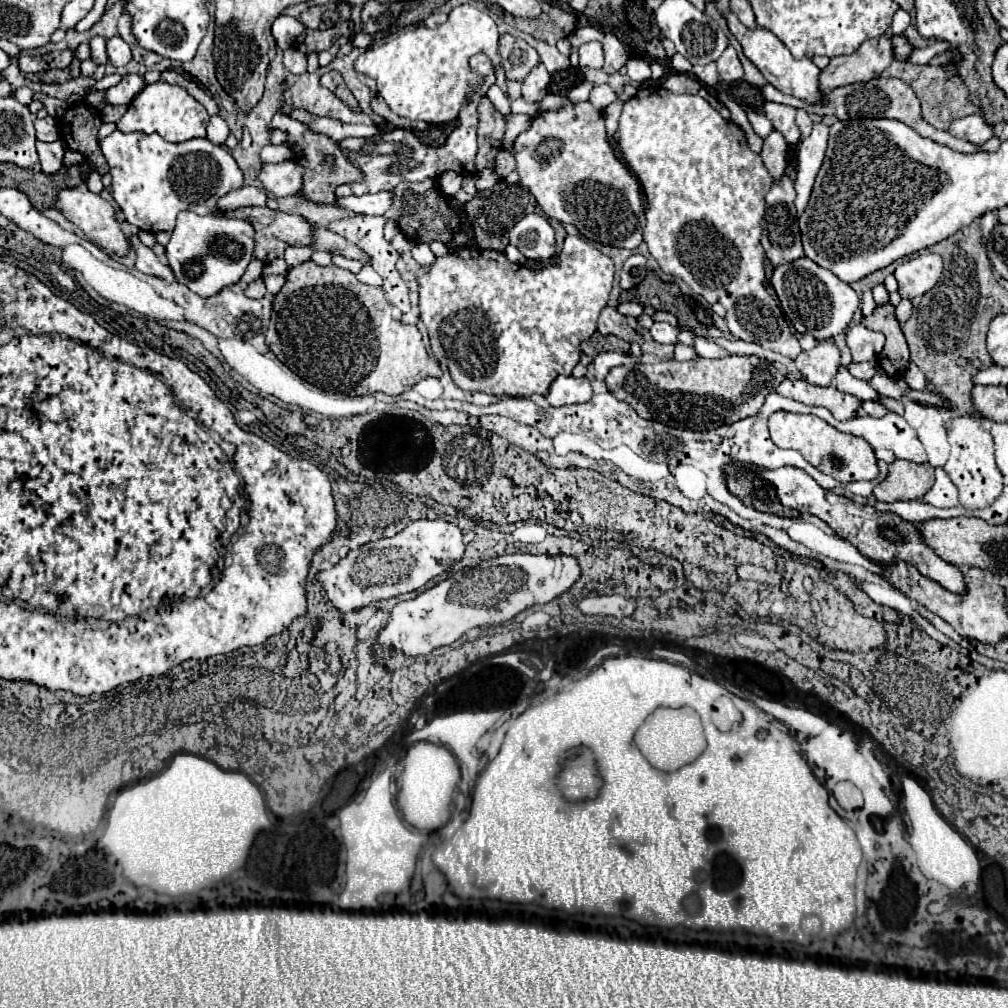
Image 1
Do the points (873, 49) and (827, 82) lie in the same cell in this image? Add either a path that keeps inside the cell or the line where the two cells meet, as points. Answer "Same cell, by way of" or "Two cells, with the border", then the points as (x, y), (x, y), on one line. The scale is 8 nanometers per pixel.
Same cell, by way of (851, 71)

